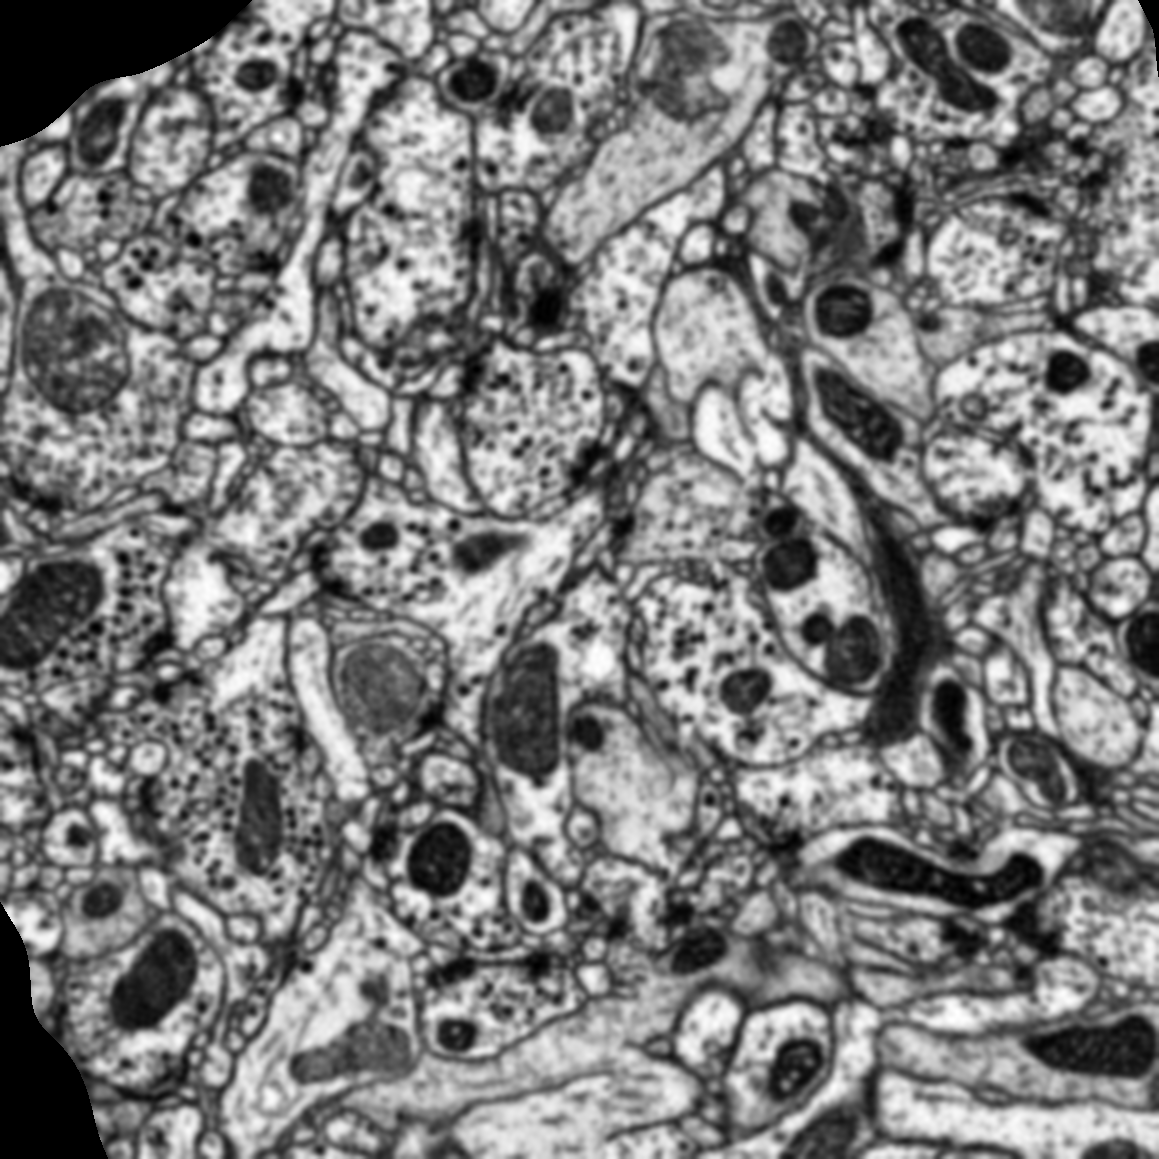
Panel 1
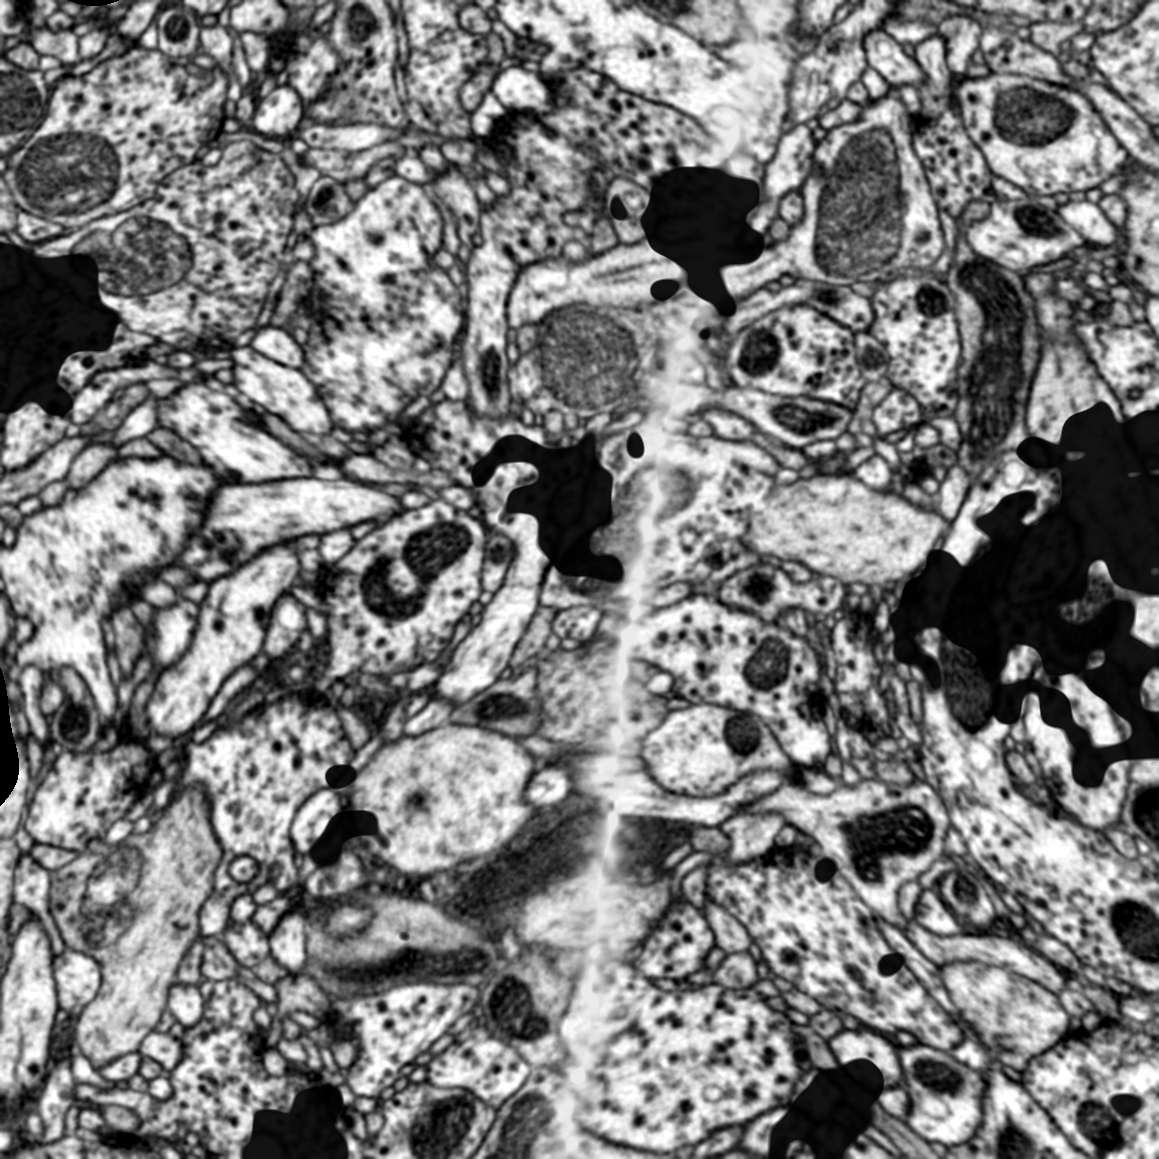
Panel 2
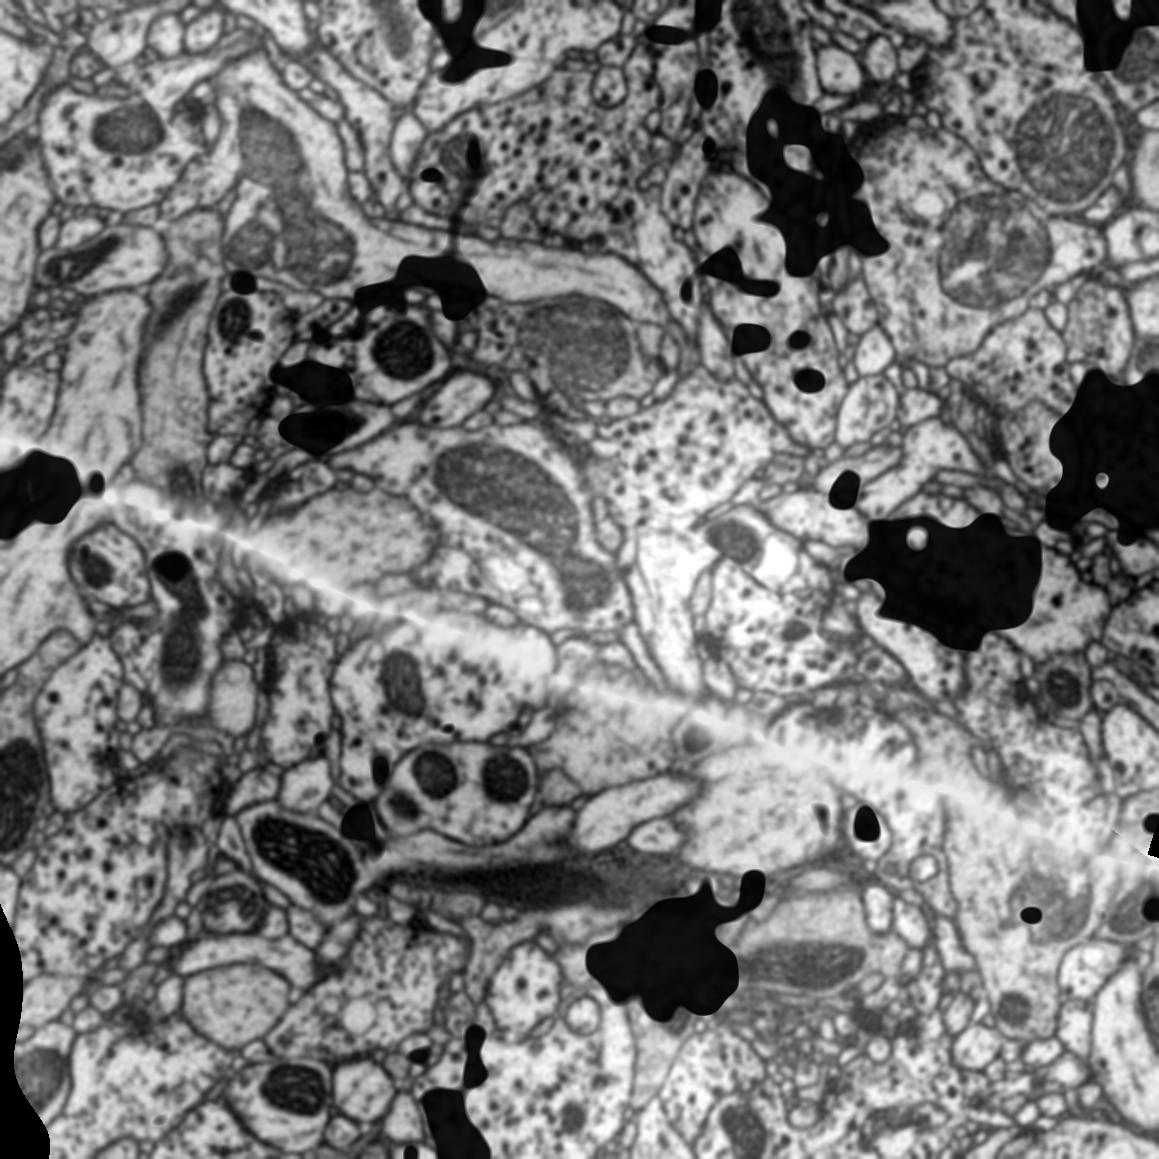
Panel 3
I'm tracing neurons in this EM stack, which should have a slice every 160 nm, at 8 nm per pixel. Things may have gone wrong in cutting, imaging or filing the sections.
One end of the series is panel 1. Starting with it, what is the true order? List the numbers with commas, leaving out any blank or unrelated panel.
1, 3, 2

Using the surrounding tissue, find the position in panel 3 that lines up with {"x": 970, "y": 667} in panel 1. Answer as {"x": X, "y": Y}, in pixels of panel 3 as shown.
{"x": 342, "y": 908}

